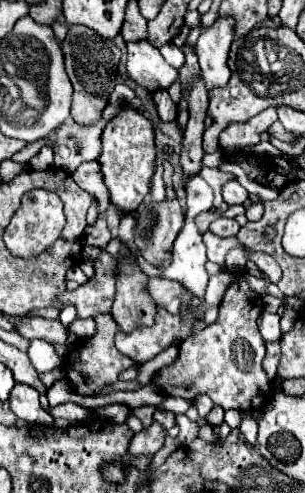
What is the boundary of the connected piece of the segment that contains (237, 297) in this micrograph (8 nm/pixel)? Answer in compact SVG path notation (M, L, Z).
M237 276L219 306L219 318L215 324L189 336L181 344L179 356L153 376L153 384L169 396L181 396L195 400L199 394L207 394L223 410L259 410L273 392L261 362L265 358L265 340L259 334L257 318L263 310L259 294L255 294L243 276Z

